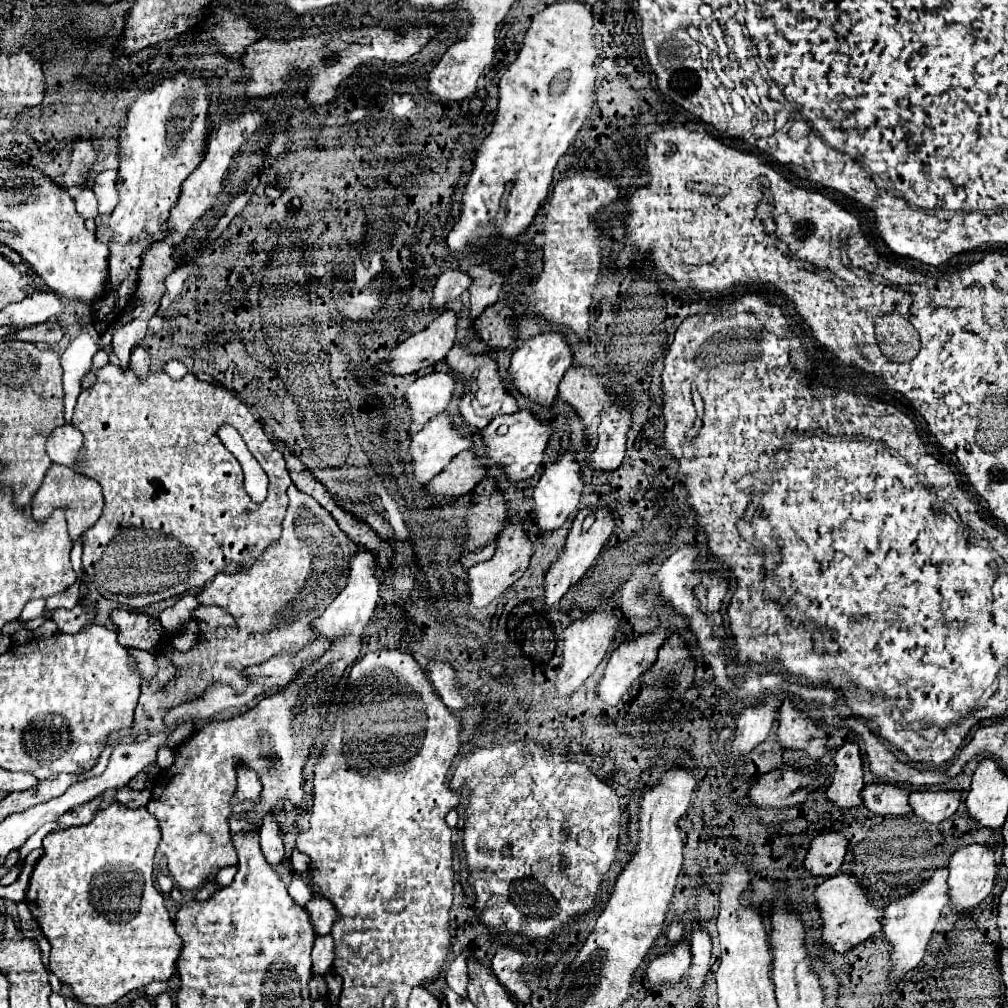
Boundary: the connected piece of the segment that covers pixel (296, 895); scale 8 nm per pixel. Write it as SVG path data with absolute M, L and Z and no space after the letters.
M293 876L293 880L291 880L291 884L287 886L287 890L289 890L289 896L293 896L293 900L297 900L297 904L299 906L303 906L305 908L305 904L311 900L311 888L307 886L307 882L305 882L305 878L303 876Z

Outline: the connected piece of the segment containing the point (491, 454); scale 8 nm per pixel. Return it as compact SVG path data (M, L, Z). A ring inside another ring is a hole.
M519 410L509 416L497 416L489 426L481 430L481 440L485 444L485 460L487 462L501 462L501 460L511 460L501 466L505 478L509 482L521 482L527 480L535 474L543 460L545 446L549 442L551 428L539 424L529 410Z

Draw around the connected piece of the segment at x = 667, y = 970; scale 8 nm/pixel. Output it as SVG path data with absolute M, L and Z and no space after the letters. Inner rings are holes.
M677 944L673 952L657 956L649 968L647 968L647 978L653 986L663 984L663 982L679 982L683 972L691 964L691 952L687 944Z

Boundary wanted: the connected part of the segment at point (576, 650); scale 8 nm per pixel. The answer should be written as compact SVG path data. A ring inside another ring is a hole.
M589 614L587 618L581 618L573 622L565 632L563 632L563 652L561 652L561 664L557 666L557 676L555 676L555 696L557 698L569 698L575 694L585 680L595 672L599 662L605 658L613 638L615 638L615 626L617 618L609 614Z

